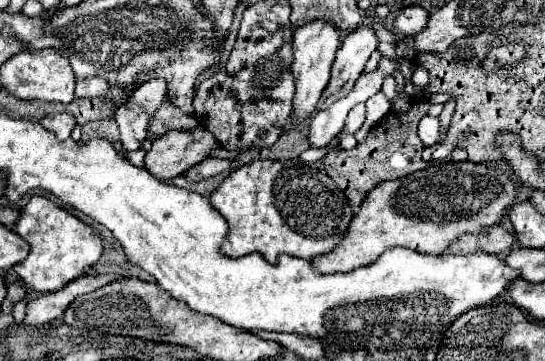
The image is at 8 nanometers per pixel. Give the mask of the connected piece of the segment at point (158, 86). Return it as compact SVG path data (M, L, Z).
M161 78L145 82L133 92L133 96L117 110L115 120L121 132L121 144L125 152L135 152L147 138L147 122L155 110L163 104L167 84Z

